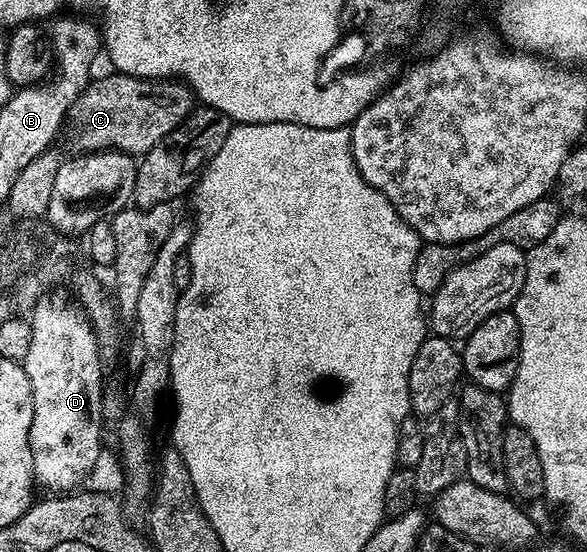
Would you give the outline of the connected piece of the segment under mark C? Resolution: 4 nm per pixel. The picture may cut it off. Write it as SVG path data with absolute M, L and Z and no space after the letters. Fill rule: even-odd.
M109 72L103 78L90 81L77 98L69 110L65 135L77 152L119 150L144 156L182 125L194 109L195 95L180 80L132 78L129 74Z

